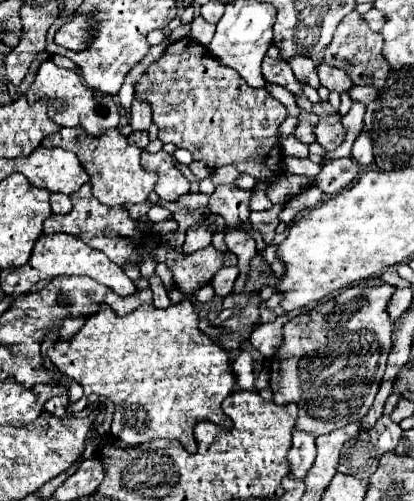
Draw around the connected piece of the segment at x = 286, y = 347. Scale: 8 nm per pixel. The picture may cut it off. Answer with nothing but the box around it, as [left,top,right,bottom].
[270,278,394,438]

